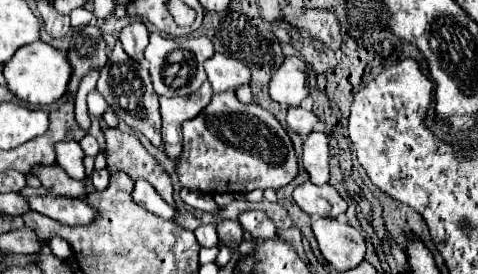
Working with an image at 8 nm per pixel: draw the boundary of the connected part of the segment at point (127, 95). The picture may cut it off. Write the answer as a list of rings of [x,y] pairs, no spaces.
[[[120,43],[114,45],[106,67],[100,71],[100,79],[98,79],[96,89],[104,95],[104,99],[114,109],[114,113],[120,119],[124,119],[134,131],[142,133],[154,147],[162,145],[162,137],[160,137],[162,121],[160,121],[160,111],[158,111],[158,97],[156,97],[156,91],[152,89],[148,69],[142,67],[140,63],[136,63],[134,59],[130,59],[124,53]]]

